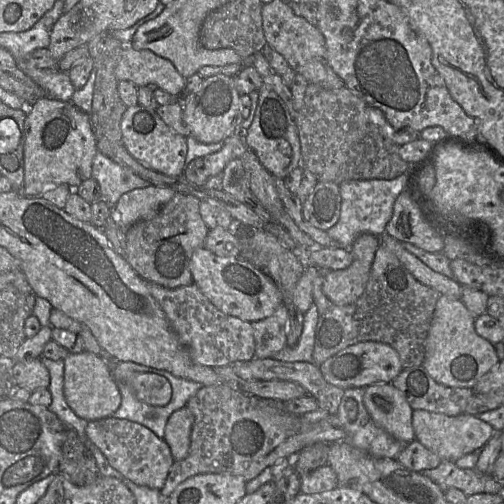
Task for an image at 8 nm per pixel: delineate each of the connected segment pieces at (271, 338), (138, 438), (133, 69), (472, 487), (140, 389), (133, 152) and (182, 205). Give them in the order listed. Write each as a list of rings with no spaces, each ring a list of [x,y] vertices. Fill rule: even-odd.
[[[282,304],[270,317],[251,323],[255,340],[255,358],[272,358],[287,346],[287,320],[288,312]]]
[[[110,416],[88,421],[85,435],[125,478],[139,486],[162,489],[175,460],[166,441],[153,431],[137,422]]]
[[[125,46],[115,68],[118,81],[129,81],[137,88],[155,84],[169,94],[182,97],[185,90],[185,78],[173,63],[150,50],[137,50]]]
[[[441,461],[438,467],[420,472],[437,484],[443,493],[449,488],[457,488],[466,496],[478,493],[498,494],[503,488],[492,474],[480,473],[476,468],[459,468],[450,461]]]
[[[154,373],[134,375],[129,386],[136,398],[151,406],[165,406],[172,398],[172,387],[169,381]]]
[[[141,105],[127,107],[121,120],[122,144],[129,154],[147,168],[166,176],[181,176],[187,155],[186,137],[168,127],[156,111]]]
[[[176,193],[153,218],[128,228],[125,258],[142,279],[167,289],[193,284],[191,256],[196,249],[204,247],[210,230],[201,218],[199,205],[198,198]]]

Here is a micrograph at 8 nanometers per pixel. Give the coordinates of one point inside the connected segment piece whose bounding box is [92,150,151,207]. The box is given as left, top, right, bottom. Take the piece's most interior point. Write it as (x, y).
(114, 180)

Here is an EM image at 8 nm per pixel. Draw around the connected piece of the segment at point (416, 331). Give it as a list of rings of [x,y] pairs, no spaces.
[[[379,245],[362,295],[353,303],[339,306],[323,293],[323,275],[317,267],[305,269],[312,280],[313,303],[318,311],[313,363],[321,365],[340,350],[363,341],[387,344],[399,355],[403,369],[422,366],[425,341],[440,293],[414,278],[385,245]]]

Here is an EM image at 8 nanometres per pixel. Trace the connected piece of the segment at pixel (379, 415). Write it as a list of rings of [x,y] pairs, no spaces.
[[[391,383],[372,384],[364,389],[363,404],[376,425],[407,444],[415,439],[412,408]]]

